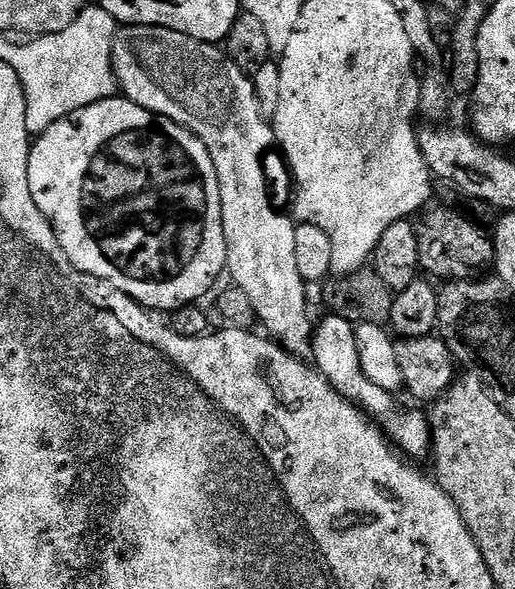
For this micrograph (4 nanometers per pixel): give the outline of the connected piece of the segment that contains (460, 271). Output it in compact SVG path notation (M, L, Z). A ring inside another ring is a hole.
M429 209L415 223L416 247L420 253L420 266L433 279L455 280L466 282L479 279L484 269L494 262L494 242L488 238L468 218L463 218L456 210ZM425 217L425 218L424 218ZM424 218L424 219L423 219ZM436 277L436 278L435 278Z

